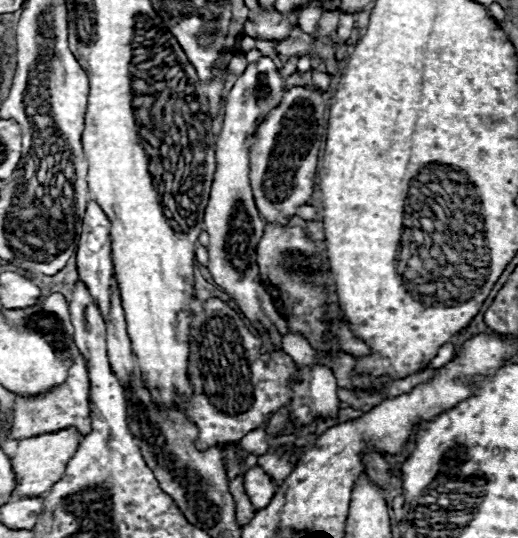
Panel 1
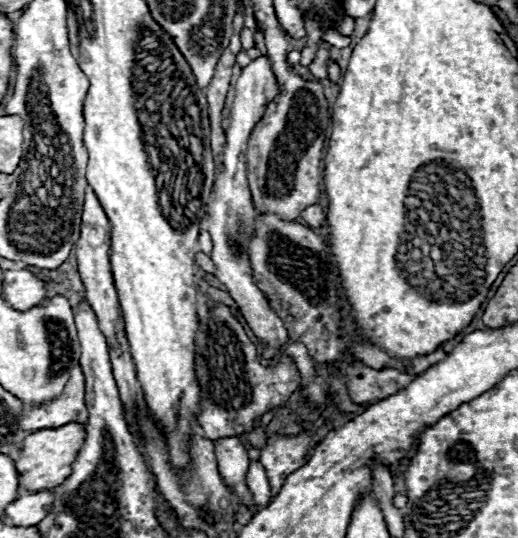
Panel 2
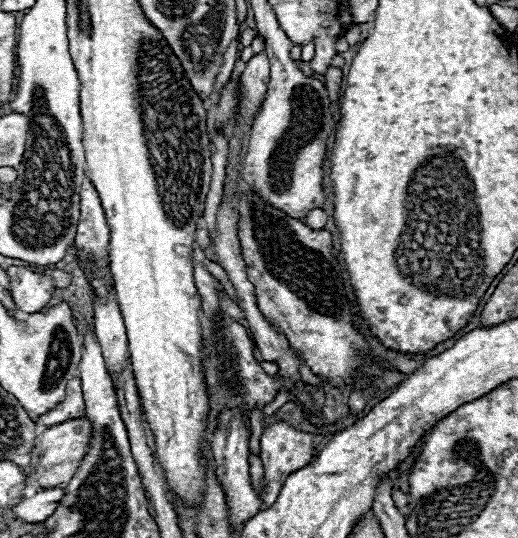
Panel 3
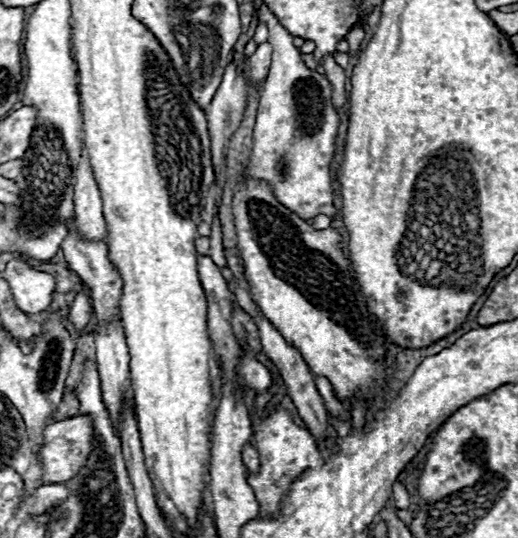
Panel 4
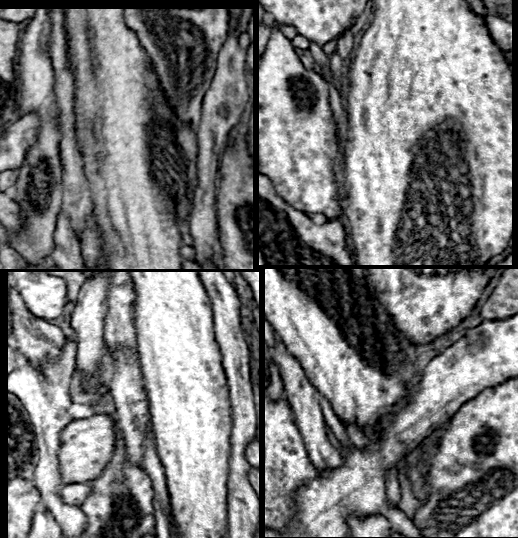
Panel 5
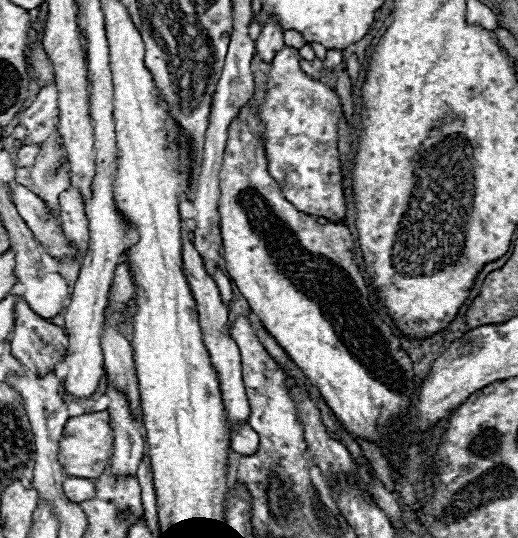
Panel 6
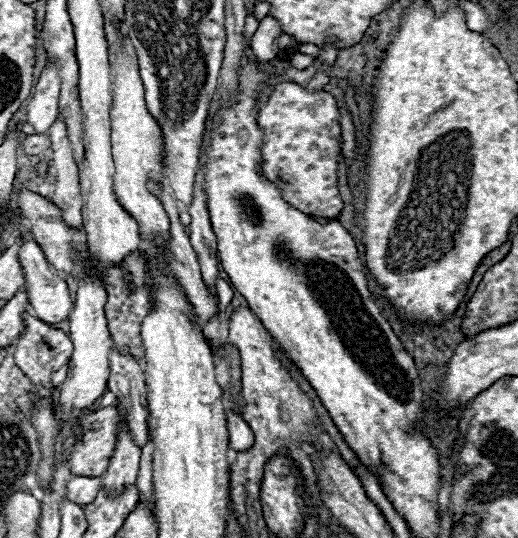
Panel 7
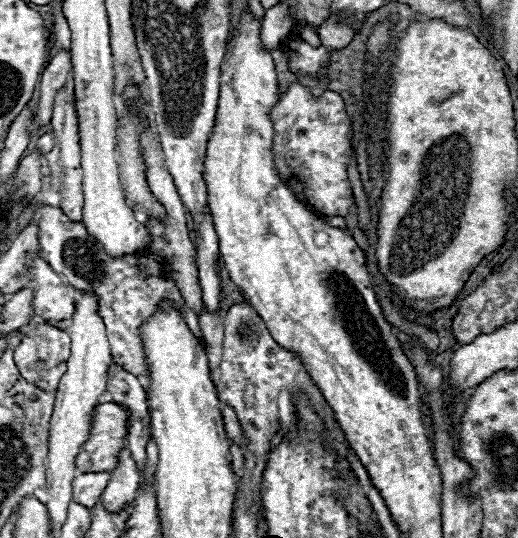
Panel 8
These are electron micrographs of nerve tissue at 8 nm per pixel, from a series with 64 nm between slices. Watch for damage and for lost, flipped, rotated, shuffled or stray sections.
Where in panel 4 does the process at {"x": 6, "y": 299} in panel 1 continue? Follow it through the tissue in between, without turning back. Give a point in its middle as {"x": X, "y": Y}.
{"x": 32, "y": 291}

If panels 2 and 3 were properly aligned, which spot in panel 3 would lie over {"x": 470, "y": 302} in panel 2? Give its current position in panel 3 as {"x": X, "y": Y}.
{"x": 470, "y": 302}

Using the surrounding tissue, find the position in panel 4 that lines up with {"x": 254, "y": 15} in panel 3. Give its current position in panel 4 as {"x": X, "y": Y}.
{"x": 255, "y": 12}

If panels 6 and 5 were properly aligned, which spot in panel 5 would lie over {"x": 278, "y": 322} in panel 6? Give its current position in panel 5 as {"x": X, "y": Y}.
{"x": 286, "y": 322}

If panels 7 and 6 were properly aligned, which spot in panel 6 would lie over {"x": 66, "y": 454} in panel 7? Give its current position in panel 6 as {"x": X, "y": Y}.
{"x": 67, "y": 452}

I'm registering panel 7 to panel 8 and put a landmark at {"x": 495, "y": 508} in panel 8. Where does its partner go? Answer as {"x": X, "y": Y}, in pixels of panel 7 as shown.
{"x": 502, "y": 509}

